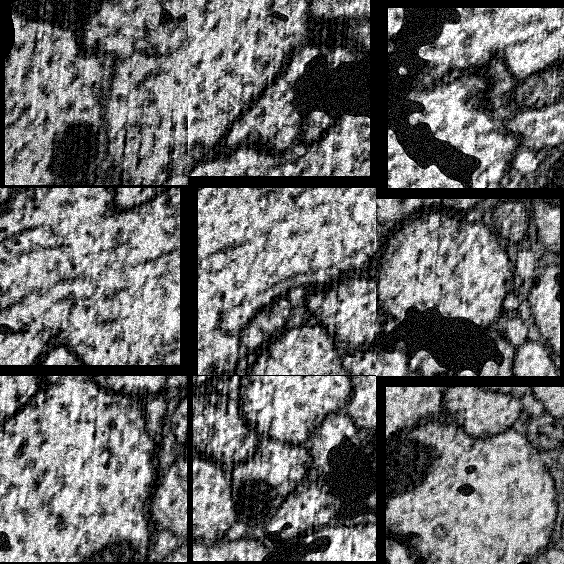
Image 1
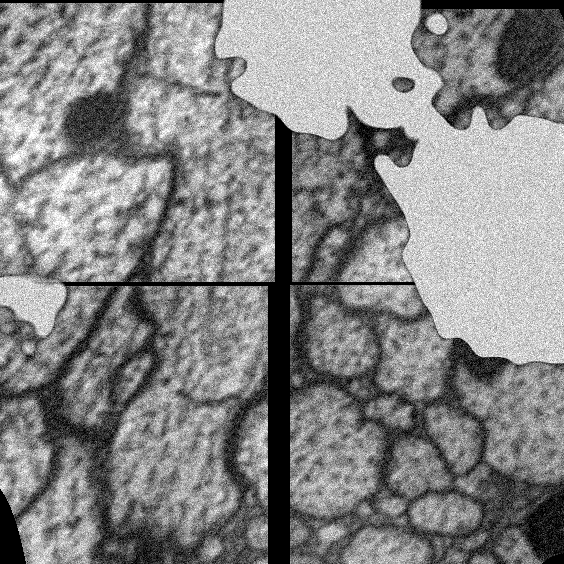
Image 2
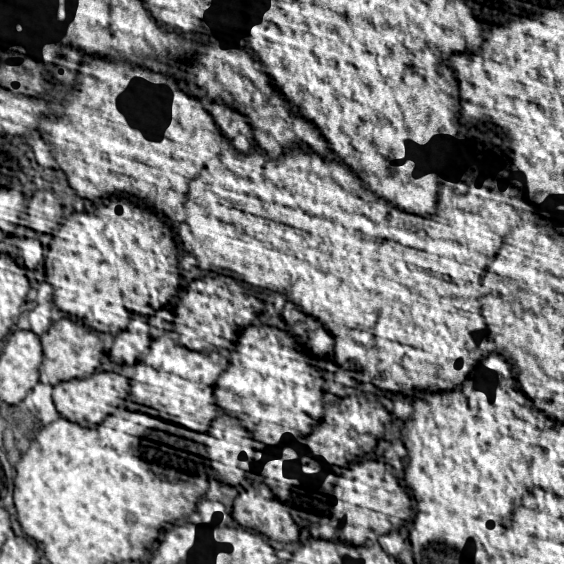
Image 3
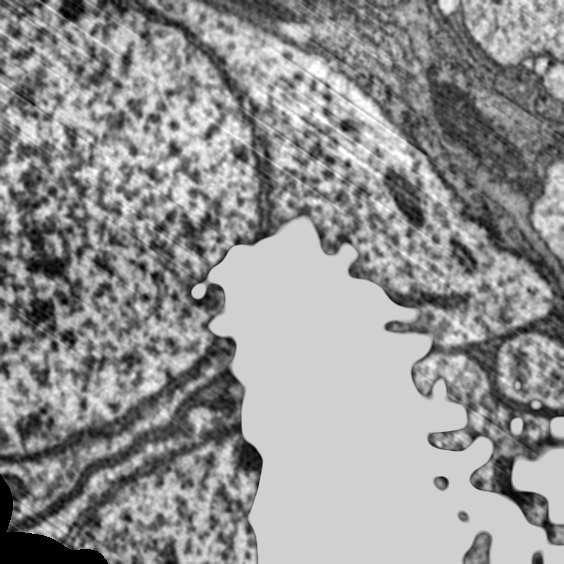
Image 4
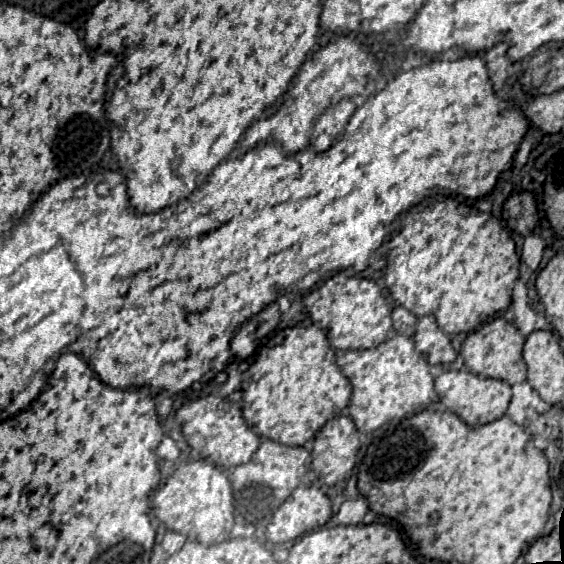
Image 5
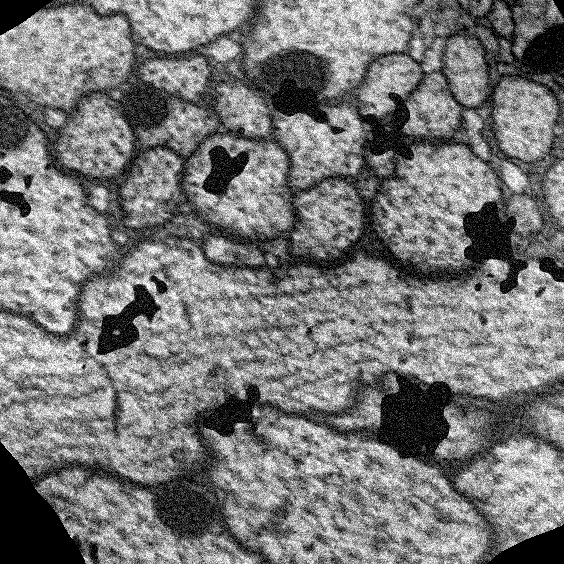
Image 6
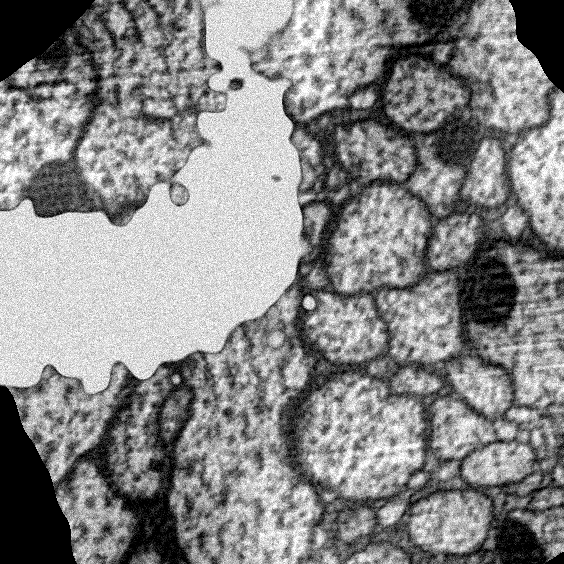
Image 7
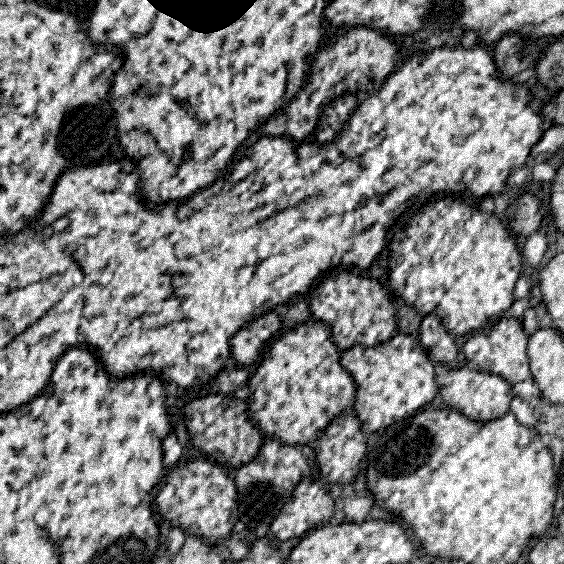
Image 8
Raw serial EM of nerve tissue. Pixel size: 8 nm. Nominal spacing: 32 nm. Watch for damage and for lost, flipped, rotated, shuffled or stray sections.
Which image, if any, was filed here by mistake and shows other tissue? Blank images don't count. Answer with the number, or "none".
4

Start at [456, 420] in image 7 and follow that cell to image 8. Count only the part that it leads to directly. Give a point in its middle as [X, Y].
[501, 351]

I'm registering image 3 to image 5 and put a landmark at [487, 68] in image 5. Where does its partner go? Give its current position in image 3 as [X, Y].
[76, 68]

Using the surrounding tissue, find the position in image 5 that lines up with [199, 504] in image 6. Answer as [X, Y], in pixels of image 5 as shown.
[94, 136]

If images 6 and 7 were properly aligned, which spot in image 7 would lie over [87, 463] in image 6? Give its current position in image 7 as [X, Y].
[98, 90]

